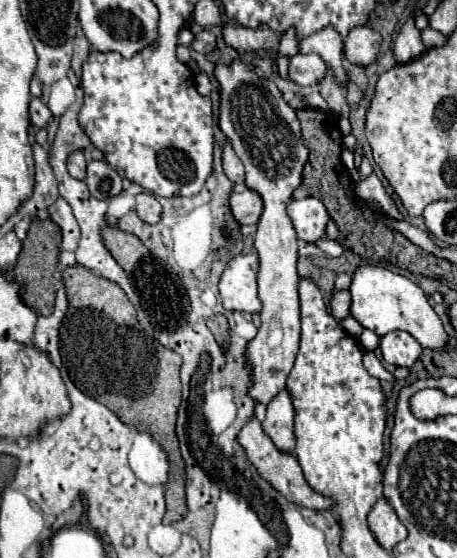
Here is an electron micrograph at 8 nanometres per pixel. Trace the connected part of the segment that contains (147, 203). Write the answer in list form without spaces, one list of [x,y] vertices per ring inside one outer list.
[[[140,193],[136,195],[136,211],[140,213],[140,219],[146,223],[156,223],[160,219],[162,205],[156,201],[152,193]]]

